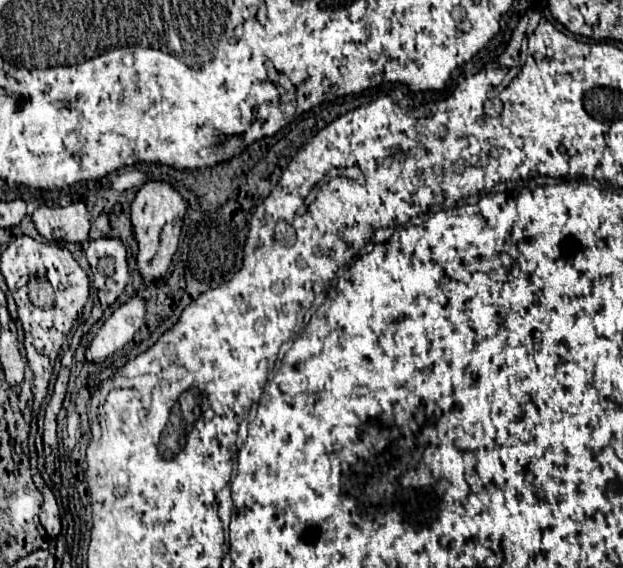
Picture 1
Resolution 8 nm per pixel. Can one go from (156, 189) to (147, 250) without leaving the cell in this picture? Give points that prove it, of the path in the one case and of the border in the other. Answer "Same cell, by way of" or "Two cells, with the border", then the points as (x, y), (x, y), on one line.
Same cell, by way of (154, 244)

